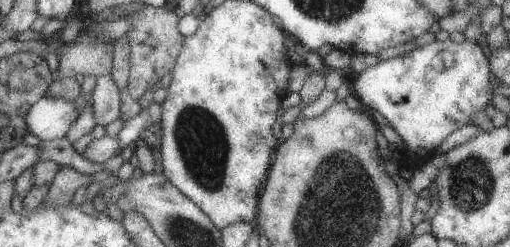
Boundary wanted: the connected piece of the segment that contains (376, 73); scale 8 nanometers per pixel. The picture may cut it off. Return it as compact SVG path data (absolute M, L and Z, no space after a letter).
M476 39L462 43L436 40L404 55L381 60L358 73L353 90L366 110L378 111L406 145L403 166L406 174L437 157L438 145L464 125L493 99L492 73L482 45Z

